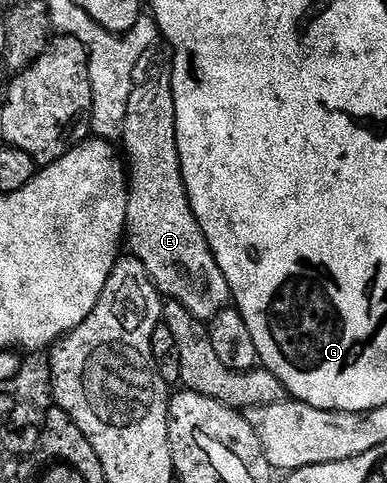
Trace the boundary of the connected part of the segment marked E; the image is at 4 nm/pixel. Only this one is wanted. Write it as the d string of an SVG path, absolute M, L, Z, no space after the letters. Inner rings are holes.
M163 43L150 46L137 61L135 76L139 79L147 78L143 82L140 80L129 95L128 114L125 115L121 138L125 165L129 170L125 241L128 246L131 244L130 256L136 257L145 267L145 271L149 271L151 282L158 287L164 298L181 303L181 307L188 309L197 319L209 323L219 312L232 304L233 298L229 283L221 267L217 267L217 259L193 215L187 198L175 134L175 100L171 86L170 48Z

